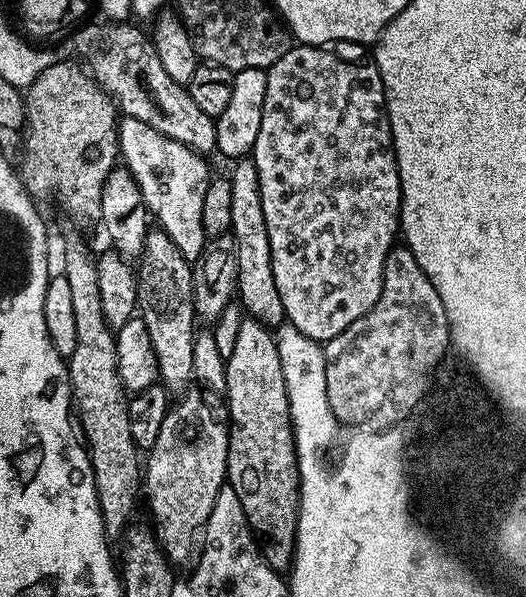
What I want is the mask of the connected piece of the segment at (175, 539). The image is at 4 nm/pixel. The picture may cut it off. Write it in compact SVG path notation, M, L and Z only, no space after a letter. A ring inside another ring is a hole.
M191 388L182 395L179 403L172 405L168 409L164 422L161 423L161 432L157 436L157 444L145 458L145 498L147 494L147 506L151 509L150 525L155 531L155 538L159 542L159 547L163 549L163 555L167 557L168 562L176 567L194 563L199 557L200 550L203 549L203 533L205 524L209 520L209 512L213 512L213 504L217 500L217 492L226 483L227 480L227 453L229 452L229 415L224 399L218 393L212 392L206 388Z

